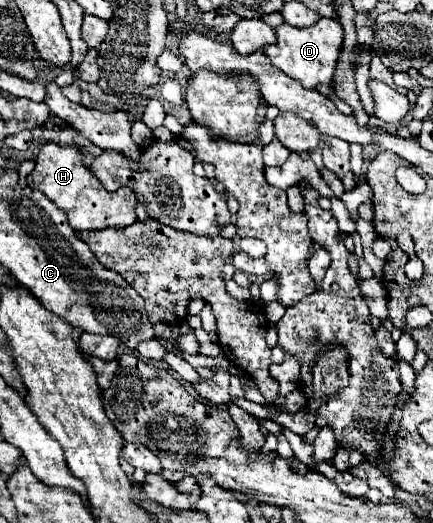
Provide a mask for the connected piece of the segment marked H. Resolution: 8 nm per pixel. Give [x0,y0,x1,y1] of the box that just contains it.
[27,141,137,231]

